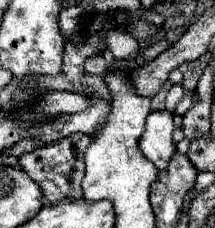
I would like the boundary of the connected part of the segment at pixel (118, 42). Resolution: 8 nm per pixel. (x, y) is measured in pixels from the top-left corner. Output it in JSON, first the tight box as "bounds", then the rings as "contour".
{"bounds":[107,29,139,61],"contour":[[[116,29],[107,31],[107,47],[119,61],[133,61],[139,53],[139,43],[124,30]]]}

